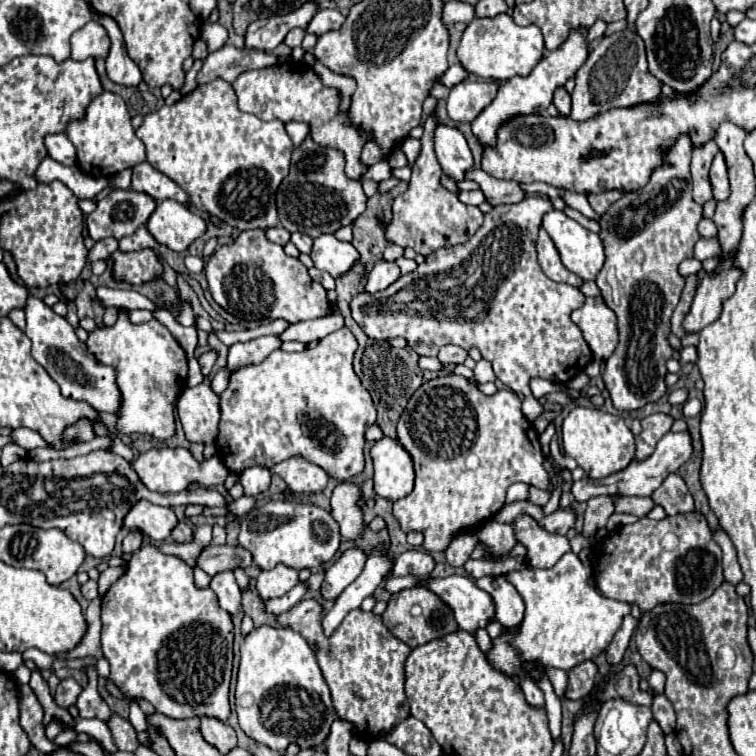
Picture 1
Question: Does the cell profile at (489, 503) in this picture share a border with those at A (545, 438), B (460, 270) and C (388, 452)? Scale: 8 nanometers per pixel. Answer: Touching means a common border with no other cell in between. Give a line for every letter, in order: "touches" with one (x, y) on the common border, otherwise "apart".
A: touches (541, 447)
B: touches (521, 404)
C: touches (412, 466)

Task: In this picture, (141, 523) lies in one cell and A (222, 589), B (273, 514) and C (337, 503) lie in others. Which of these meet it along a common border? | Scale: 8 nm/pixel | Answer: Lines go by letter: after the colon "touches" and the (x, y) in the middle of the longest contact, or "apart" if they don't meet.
A: apart
B: apart
C: apart

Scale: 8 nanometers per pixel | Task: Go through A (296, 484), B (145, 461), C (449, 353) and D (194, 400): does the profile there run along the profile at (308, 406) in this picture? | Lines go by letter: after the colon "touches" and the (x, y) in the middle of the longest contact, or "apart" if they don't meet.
A: touches (303, 459)
B: touches (223, 462)
C: apart
D: touches (219, 419)

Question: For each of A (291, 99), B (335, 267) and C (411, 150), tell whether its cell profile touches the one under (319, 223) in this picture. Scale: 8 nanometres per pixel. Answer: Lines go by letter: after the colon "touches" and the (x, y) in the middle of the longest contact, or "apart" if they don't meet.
A: touches (339, 151)
B: touches (323, 233)
C: apart

